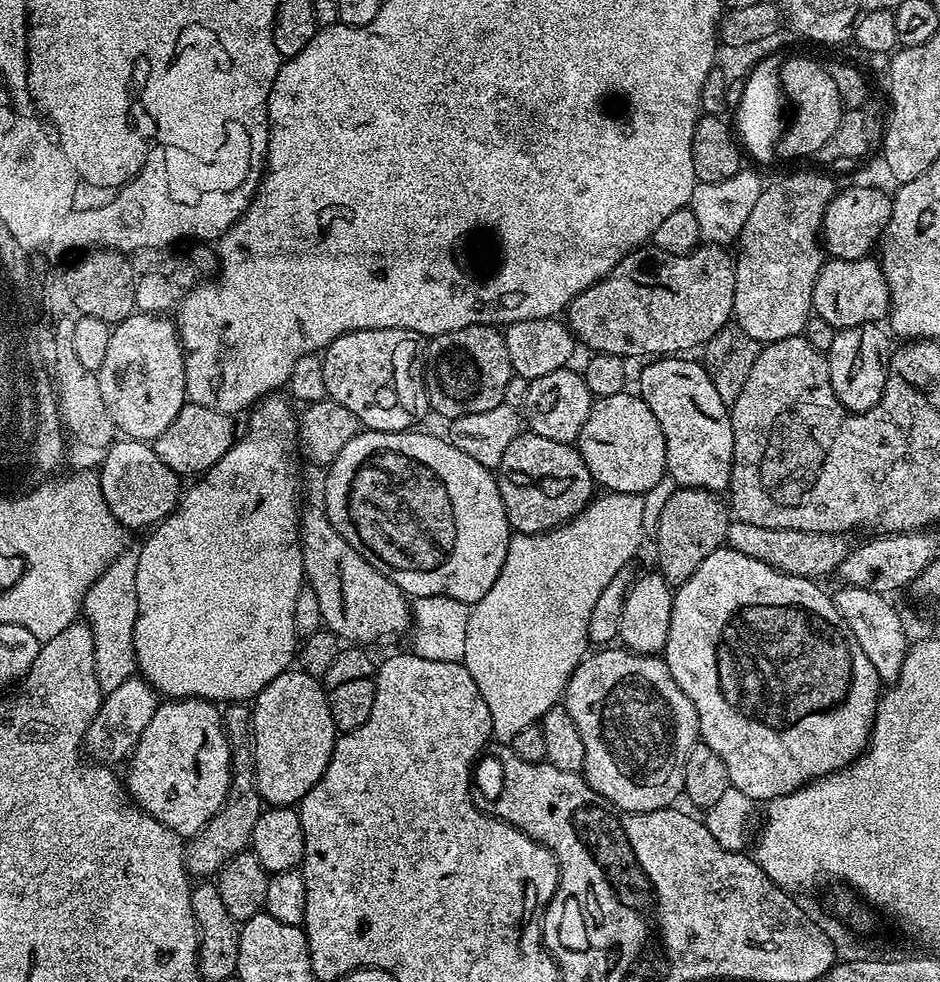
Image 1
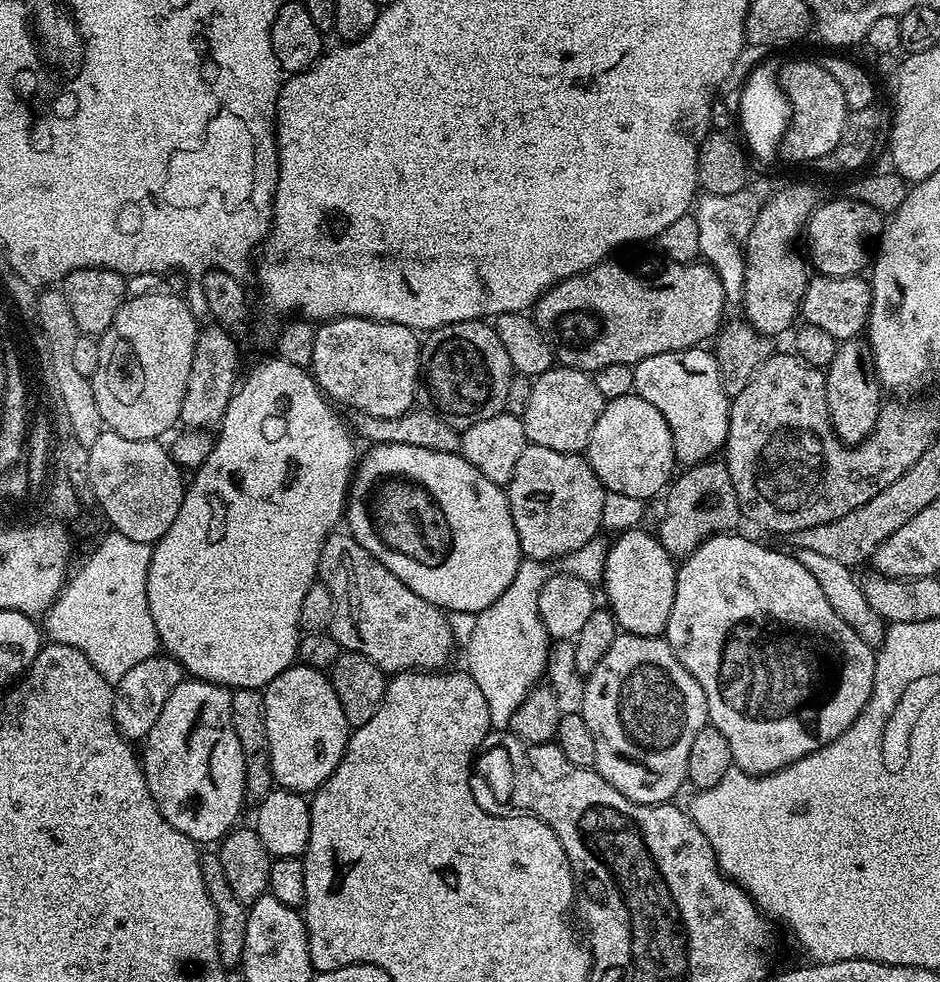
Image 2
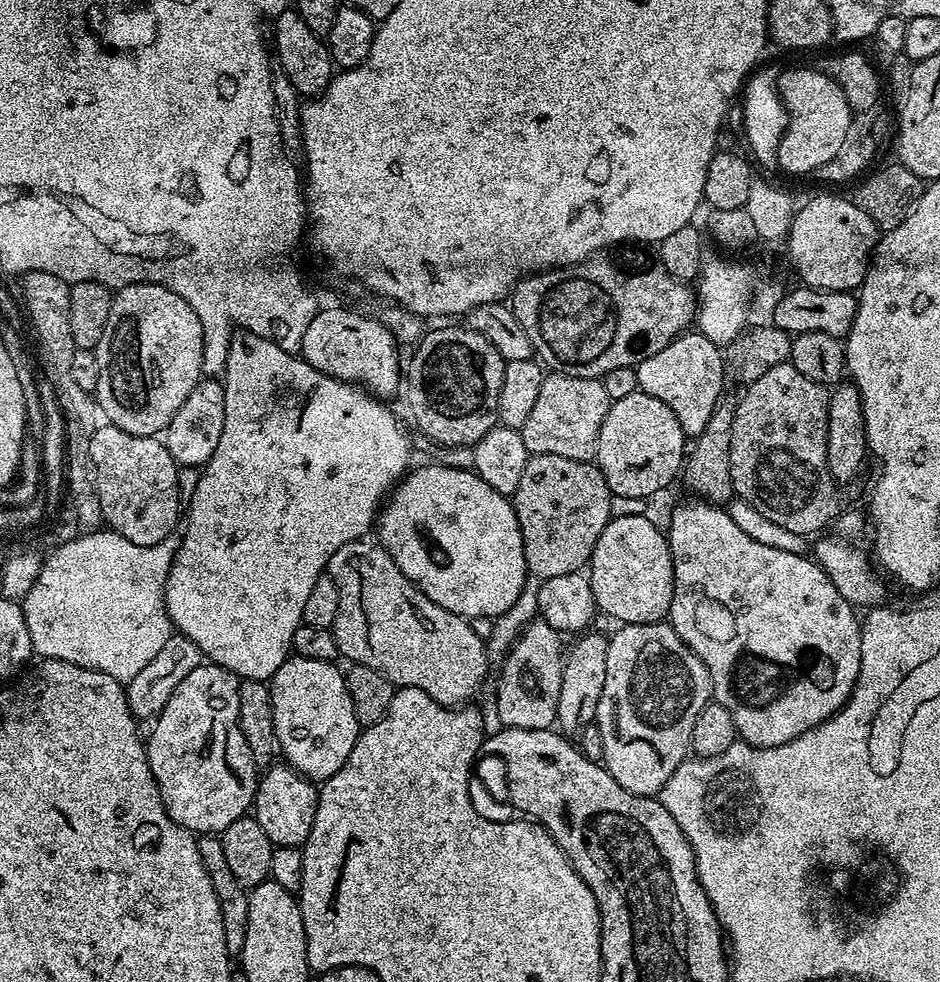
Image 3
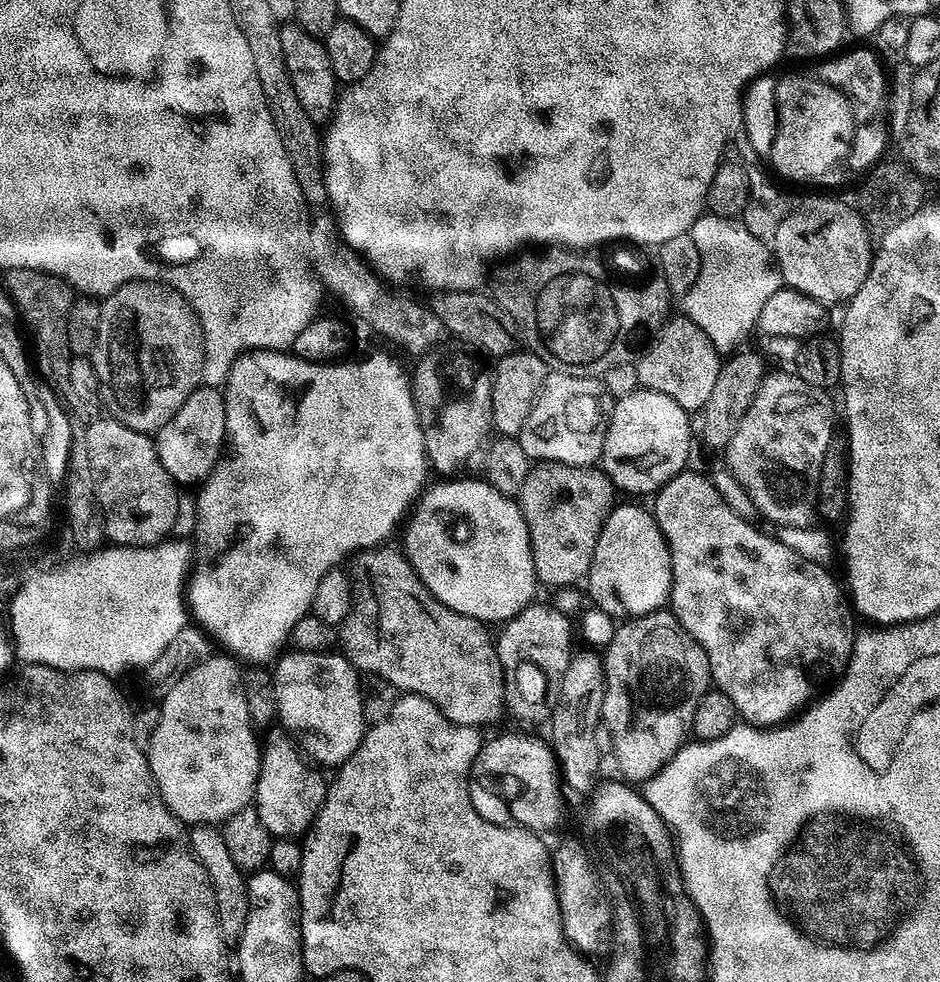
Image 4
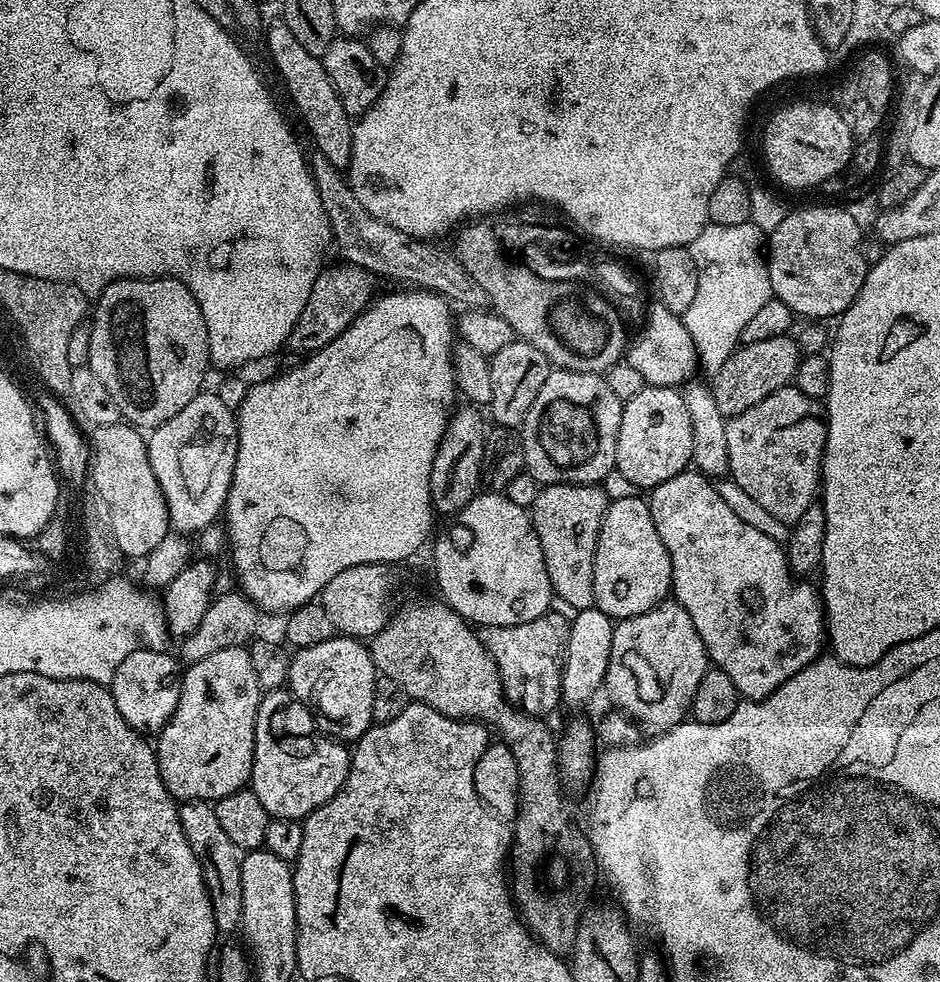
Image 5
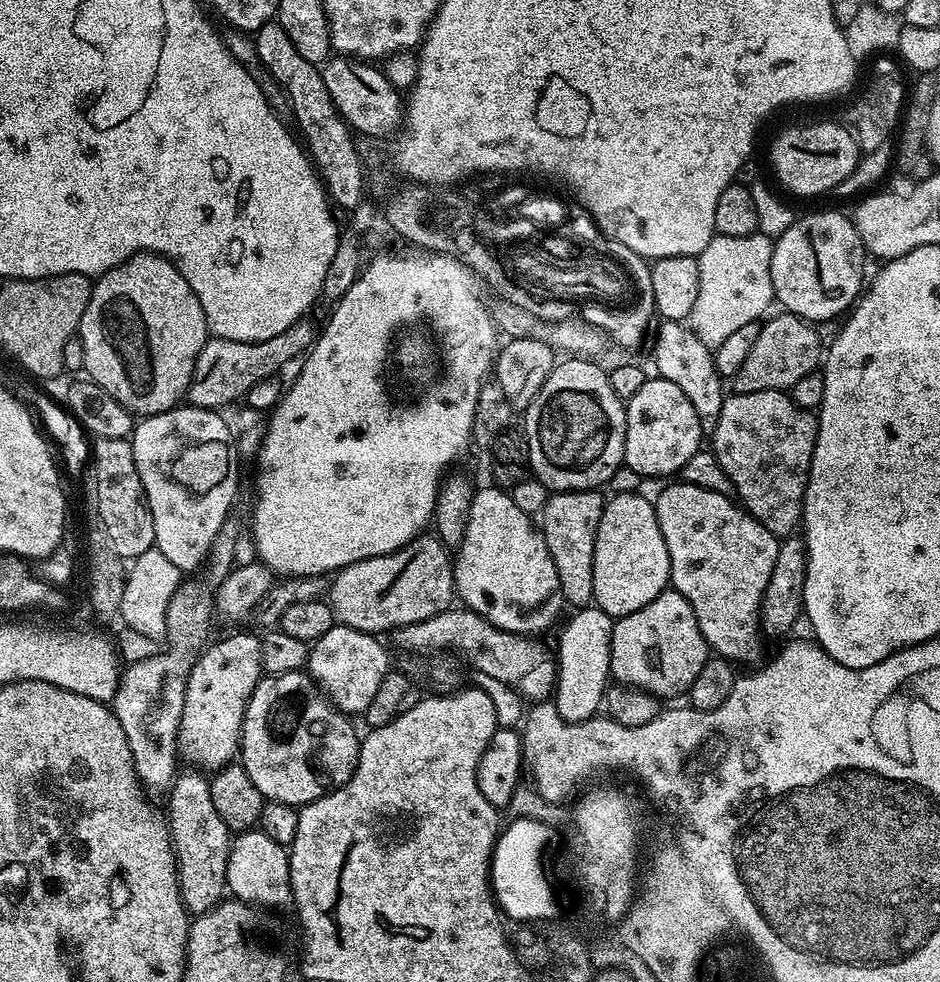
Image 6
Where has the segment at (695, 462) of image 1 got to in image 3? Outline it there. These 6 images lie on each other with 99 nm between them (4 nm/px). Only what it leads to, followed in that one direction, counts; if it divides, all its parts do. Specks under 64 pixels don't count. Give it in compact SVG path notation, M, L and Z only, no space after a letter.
M689 330L674 338L670 346L658 350L658 354L646 358L635 367L640 383L639 391L666 402L666 406L674 410L674 418L678 418L685 437L700 436L710 422L710 414L714 414L717 404L721 403L720 391L724 388L726 360L720 357L720 352L721 349L710 342L710 338L698 330Z

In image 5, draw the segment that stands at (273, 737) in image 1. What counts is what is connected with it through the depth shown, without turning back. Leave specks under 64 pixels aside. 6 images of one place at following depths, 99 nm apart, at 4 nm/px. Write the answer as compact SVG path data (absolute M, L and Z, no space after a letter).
M337 634L326 642L318 642L318 646L298 648L291 653L286 688L307 711L319 717L318 728L320 724L319 731L323 735L341 742L355 742L366 735L374 723L372 707L377 679L369 645Z

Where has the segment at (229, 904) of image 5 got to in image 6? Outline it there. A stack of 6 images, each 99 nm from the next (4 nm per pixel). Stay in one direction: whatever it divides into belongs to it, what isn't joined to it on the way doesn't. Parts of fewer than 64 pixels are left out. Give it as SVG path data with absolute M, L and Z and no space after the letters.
M203 775L175 777L171 785L172 793L168 796L168 808L166 807L166 819L168 833L172 835L172 849L176 852L176 870L180 873L180 896L184 899L184 907L193 917L205 916L207 912L214 911L225 899L228 892L226 882L226 862L228 861L228 845L230 833L226 822L218 818L218 810L214 810L214 801L210 798L210 783L203 780Z

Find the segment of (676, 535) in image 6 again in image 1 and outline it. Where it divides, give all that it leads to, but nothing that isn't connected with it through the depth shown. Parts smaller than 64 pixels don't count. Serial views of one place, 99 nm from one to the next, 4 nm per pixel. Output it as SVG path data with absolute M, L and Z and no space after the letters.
M721 546L714 550L714 554L710 554L710 558L706 558L706 562L702 562L702 566L698 566L698 570L694 570L694 574L690 574L685 584L675 589L672 597L670 634L666 638L662 659L670 674L674 674L674 682L678 682L682 694L686 694L690 702L694 702L700 727L699 739L710 746L710 750L714 750L714 754L718 754L722 762L726 762L729 785L746 794L753 802L767 802L785 796L819 776L839 772L863 754L872 734L876 704L882 695L880 675L874 670L874 666L870 666L870 658L862 654L858 638L854 638L847 622L838 614L831 595L827 591L824 593L816 584L819 583L815 579L779 572L777 568L766 566L766 562L758 562L758 558L746 558L746 554L738 550Z

